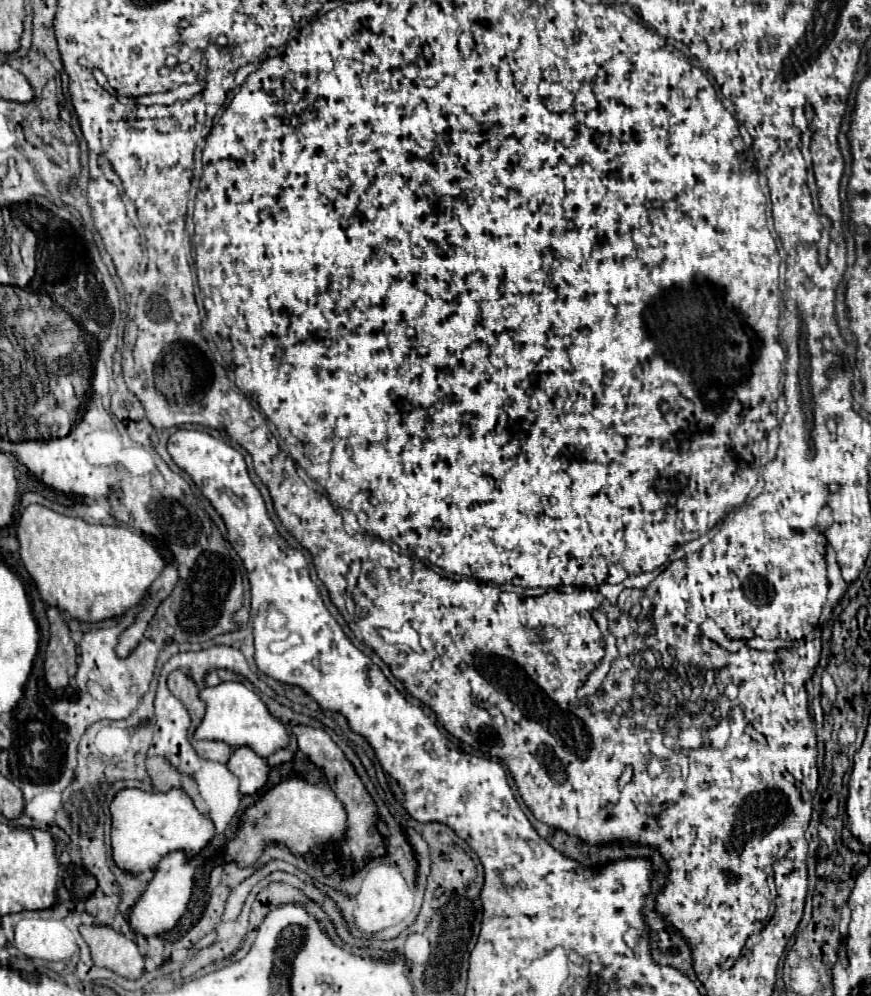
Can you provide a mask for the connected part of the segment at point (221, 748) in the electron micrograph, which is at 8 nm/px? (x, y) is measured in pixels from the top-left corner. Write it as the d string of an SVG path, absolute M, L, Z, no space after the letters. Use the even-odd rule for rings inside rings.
M195 741L195 751L199 751L203 759L213 759L219 763L227 763L231 755L231 747L223 741Z

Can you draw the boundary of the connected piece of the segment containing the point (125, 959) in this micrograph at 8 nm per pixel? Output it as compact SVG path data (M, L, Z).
M81 927L81 935L87 941L97 967L105 967L127 979L139 979L145 973L145 957L139 953L135 941L113 927Z

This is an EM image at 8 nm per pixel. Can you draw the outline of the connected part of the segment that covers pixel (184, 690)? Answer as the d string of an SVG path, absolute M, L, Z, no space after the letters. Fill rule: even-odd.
M173 671L167 679L167 685L169 685L171 693L187 707L193 727L199 727L199 723L205 715L205 703L199 699L199 689L197 689L195 681L183 671Z

